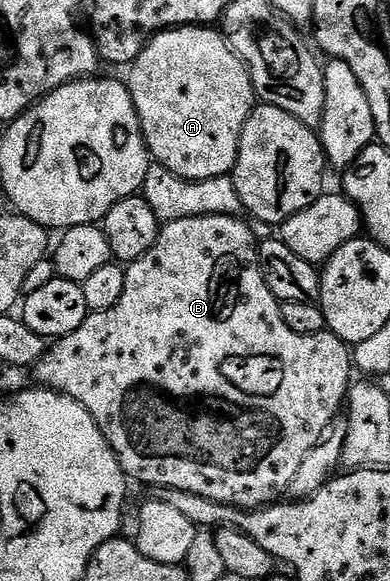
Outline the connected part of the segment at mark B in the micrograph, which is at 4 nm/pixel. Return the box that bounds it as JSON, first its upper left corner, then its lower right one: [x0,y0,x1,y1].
[32,215,352,510]

